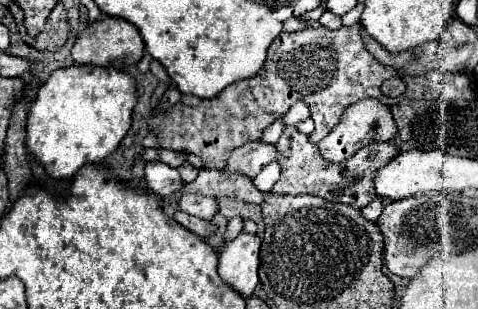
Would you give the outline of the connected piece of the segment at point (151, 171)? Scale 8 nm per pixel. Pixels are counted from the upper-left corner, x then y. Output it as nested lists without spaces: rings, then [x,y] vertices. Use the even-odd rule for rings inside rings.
[[[147,162],[145,180],[147,180],[147,186],[161,198],[171,196],[175,190],[183,186],[179,172],[163,162]]]

